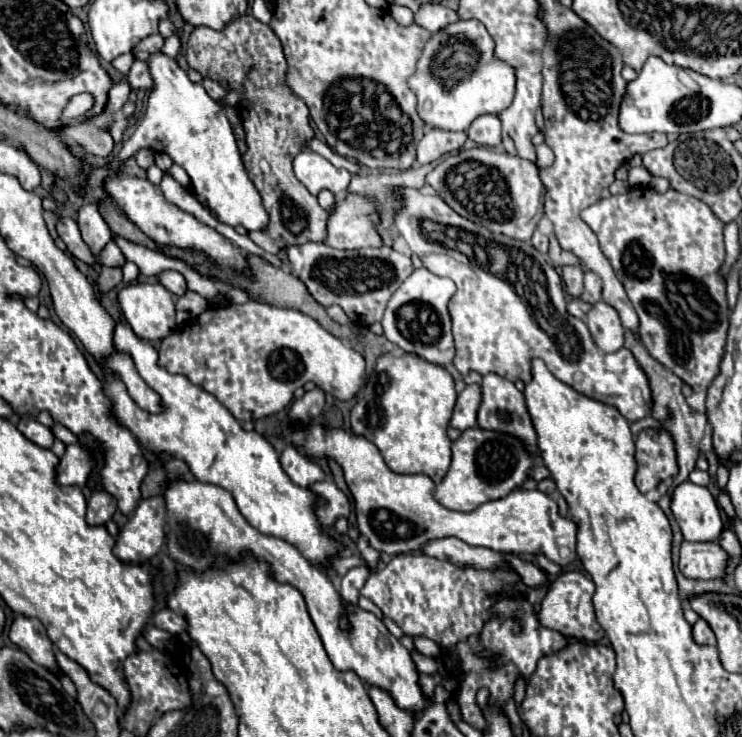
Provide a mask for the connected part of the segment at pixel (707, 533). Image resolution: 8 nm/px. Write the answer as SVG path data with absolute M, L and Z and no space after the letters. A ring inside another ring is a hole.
M681 482L671 496L671 512L689 542L715 542L721 536L719 506L705 486Z

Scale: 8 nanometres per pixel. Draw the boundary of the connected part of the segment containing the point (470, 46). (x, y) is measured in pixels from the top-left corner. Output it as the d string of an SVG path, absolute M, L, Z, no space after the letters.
M457 20L455 24L433 34L417 72L409 78L409 88L417 96L417 114L425 126L439 130L467 130L481 114L499 114L515 96L515 70L493 56L495 42L485 26L475 20Z

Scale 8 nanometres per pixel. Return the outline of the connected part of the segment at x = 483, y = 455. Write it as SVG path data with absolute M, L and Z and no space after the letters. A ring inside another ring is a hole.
M469 428L453 442L453 460L439 486L435 486L433 498L449 510L471 512L477 506L499 500L519 488L527 480L527 472L533 466L533 456L523 450L517 438L495 434L493 430Z

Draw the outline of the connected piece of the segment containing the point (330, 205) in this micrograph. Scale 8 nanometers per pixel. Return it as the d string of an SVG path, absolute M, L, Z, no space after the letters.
M321 190L319 194L317 194L317 200L319 200L319 204L321 204L321 208L323 210L327 210L327 212L333 212L333 208L335 208L335 194L333 192L329 192L329 190Z

